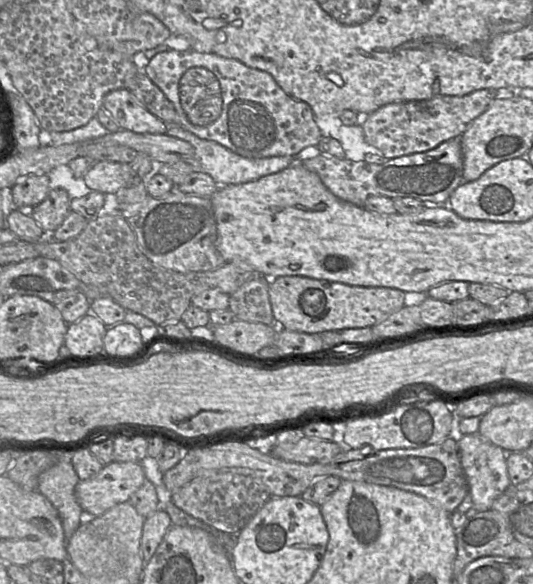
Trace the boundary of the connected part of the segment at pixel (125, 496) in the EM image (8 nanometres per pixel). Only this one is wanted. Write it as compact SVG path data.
M112 461L96 476L79 481L75 487L76 500L86 517L97 517L117 504L129 501L145 480L140 462Z

